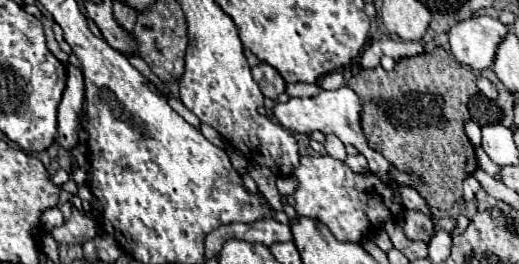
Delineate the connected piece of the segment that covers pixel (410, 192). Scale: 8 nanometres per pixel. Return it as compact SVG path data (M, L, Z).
M397 187L397 191L401 193L403 197L403 203L407 209L415 209L415 211L421 211L425 215L429 215L433 219L433 213L429 209L429 205L425 203L425 199L415 191L415 189L409 189L409 187Z

